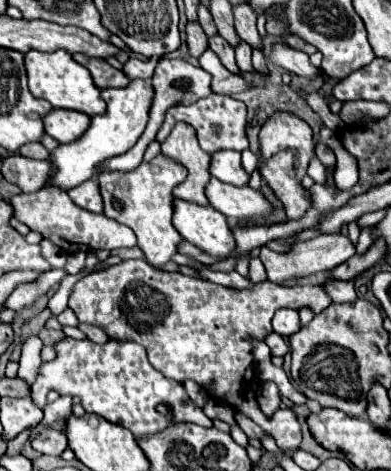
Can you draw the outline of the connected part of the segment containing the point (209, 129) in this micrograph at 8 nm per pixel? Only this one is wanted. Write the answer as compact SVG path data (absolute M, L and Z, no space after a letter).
M211 95L205 99L199 99L191 105L175 105L167 111L165 115L165 123L157 133L157 141L163 143L171 129L175 127L175 123L185 121L191 123L197 131L199 141L205 141L205 151L211 155L219 149L235 149L235 151L243 151L249 149L249 139L247 139L247 105L239 99L233 99L229 95Z

